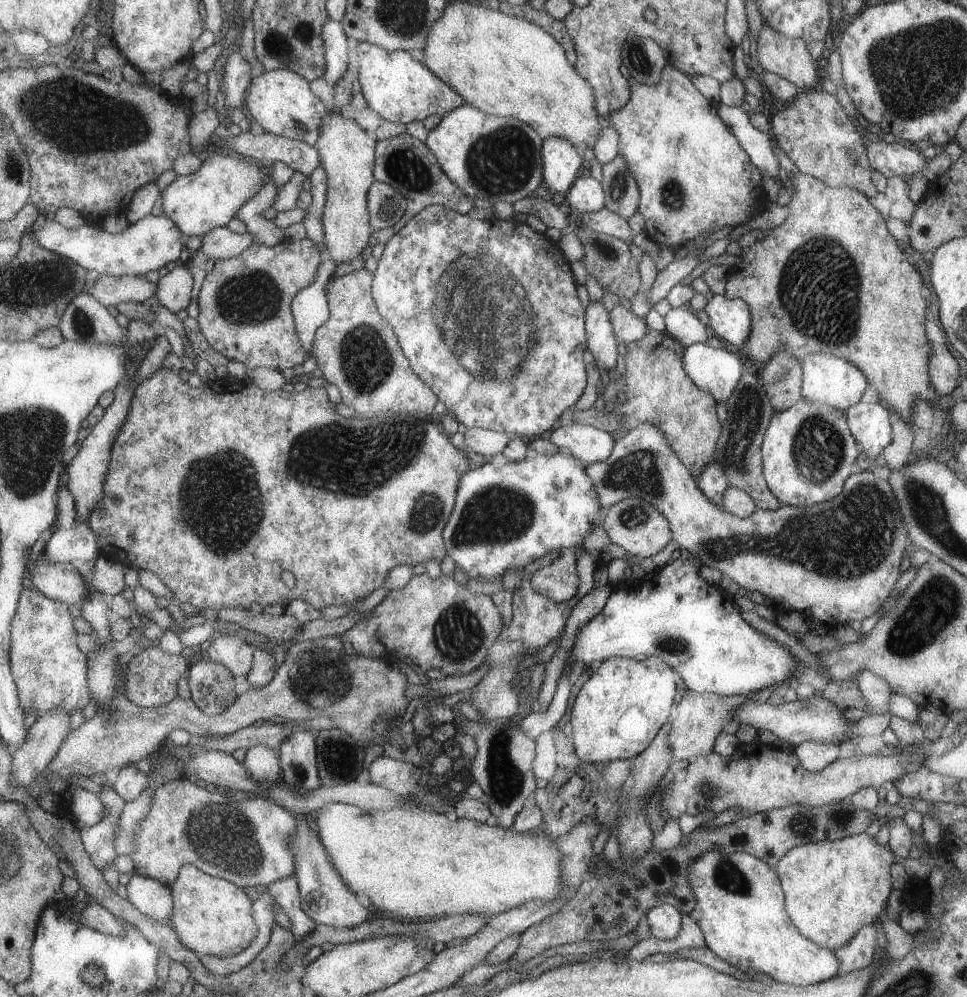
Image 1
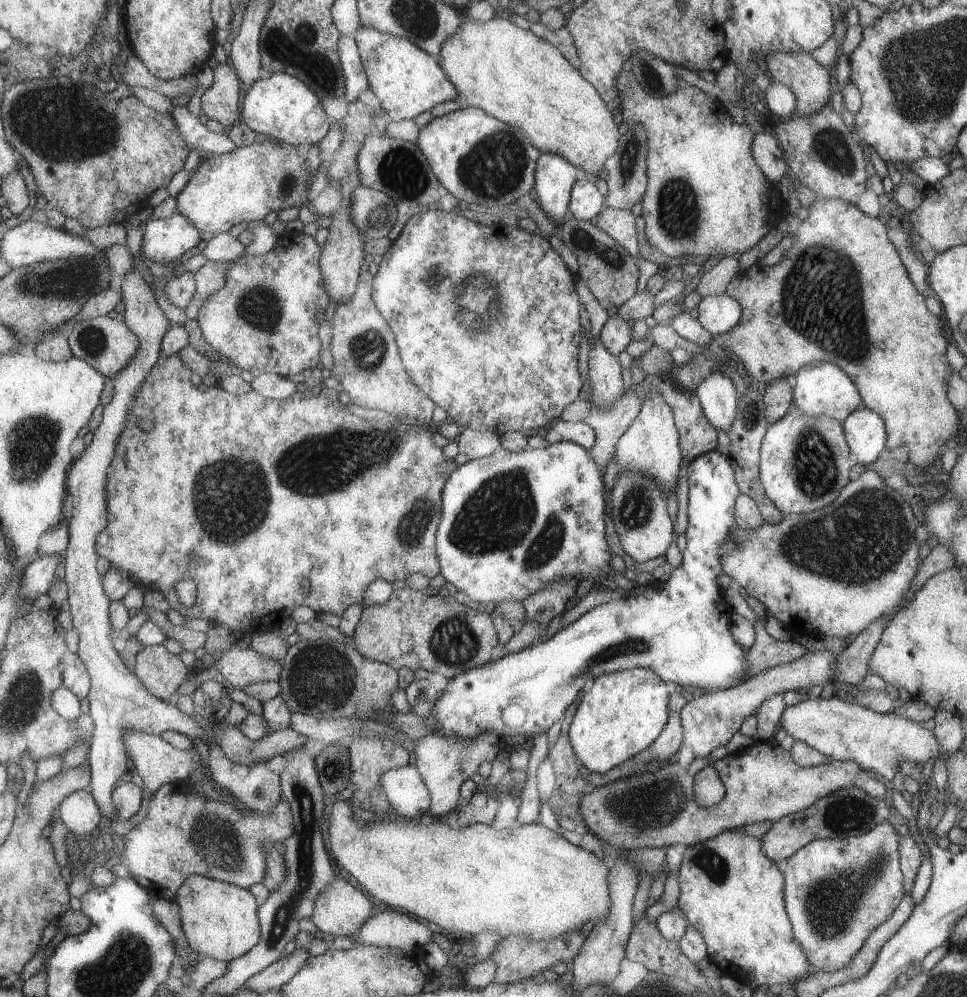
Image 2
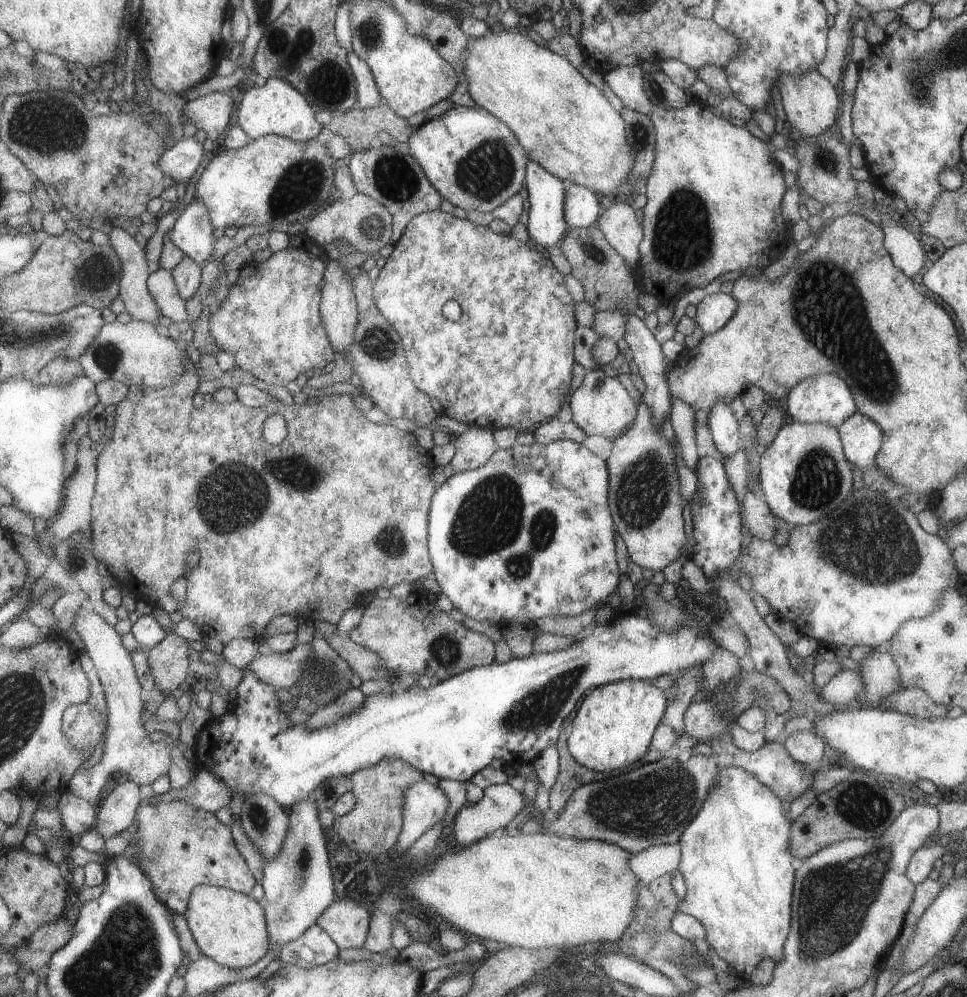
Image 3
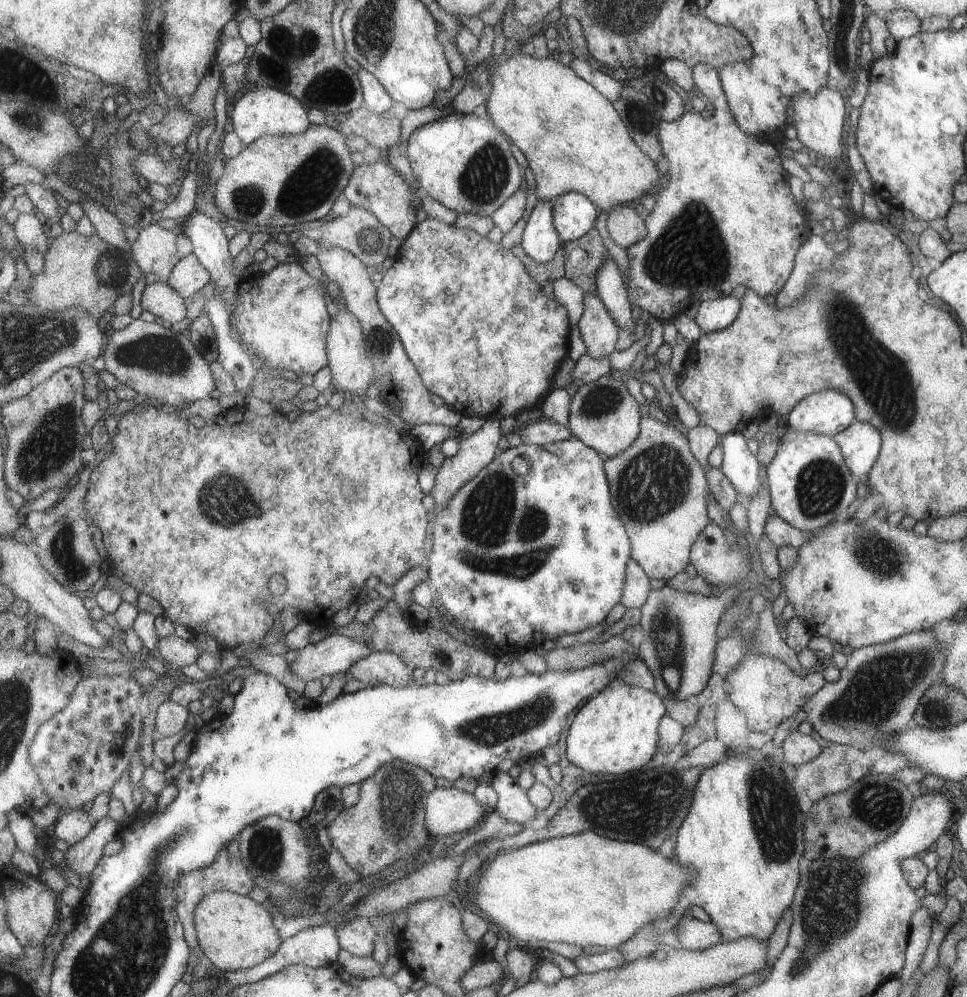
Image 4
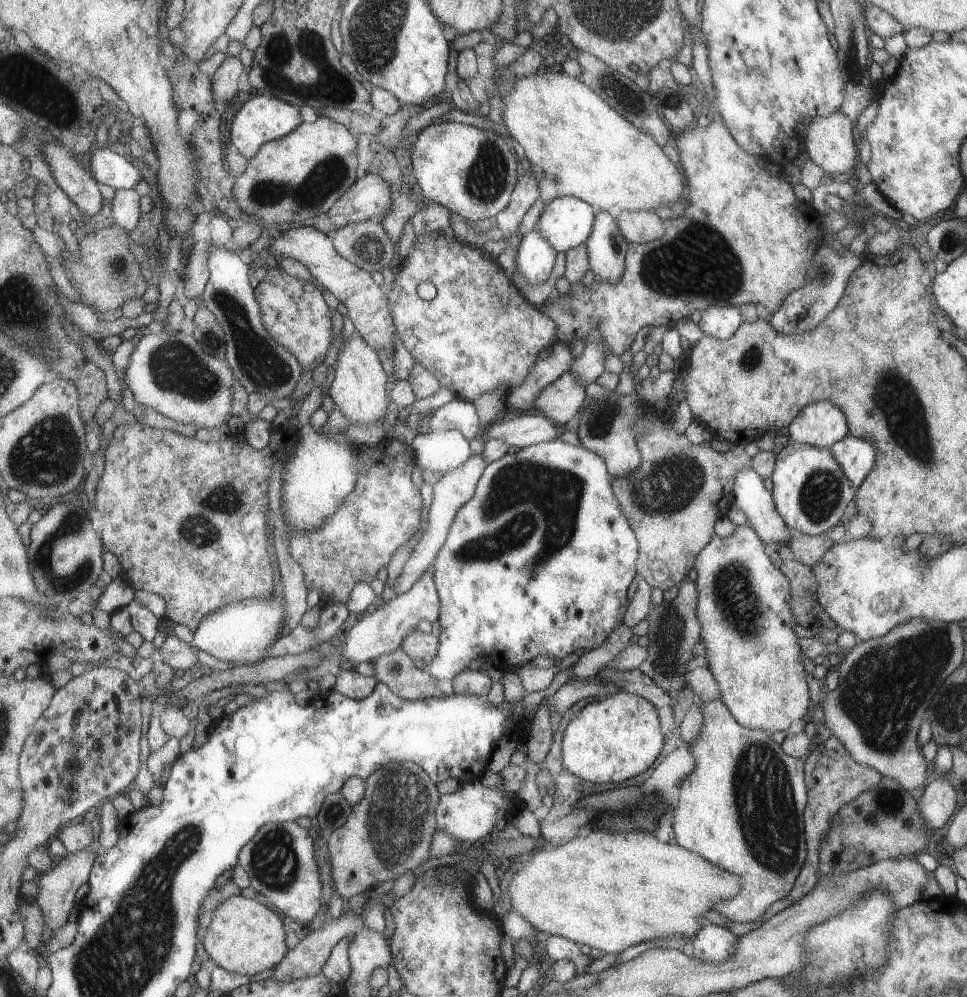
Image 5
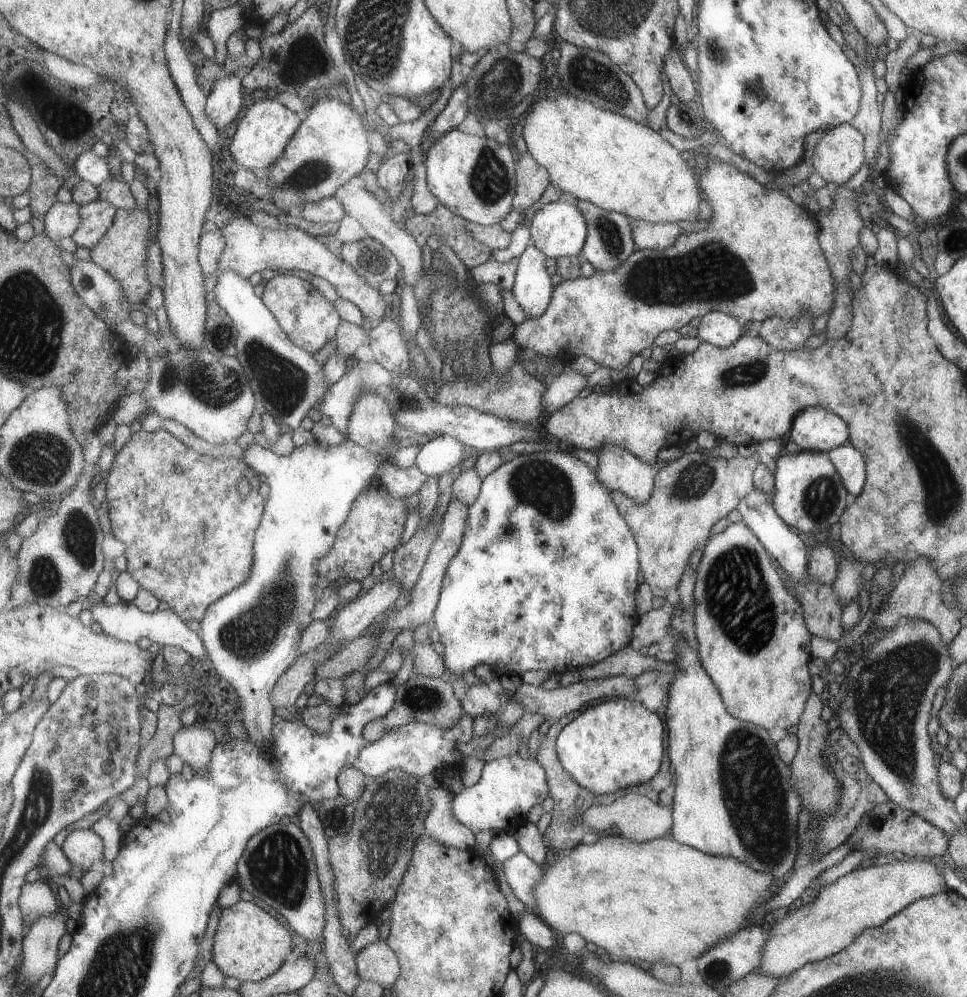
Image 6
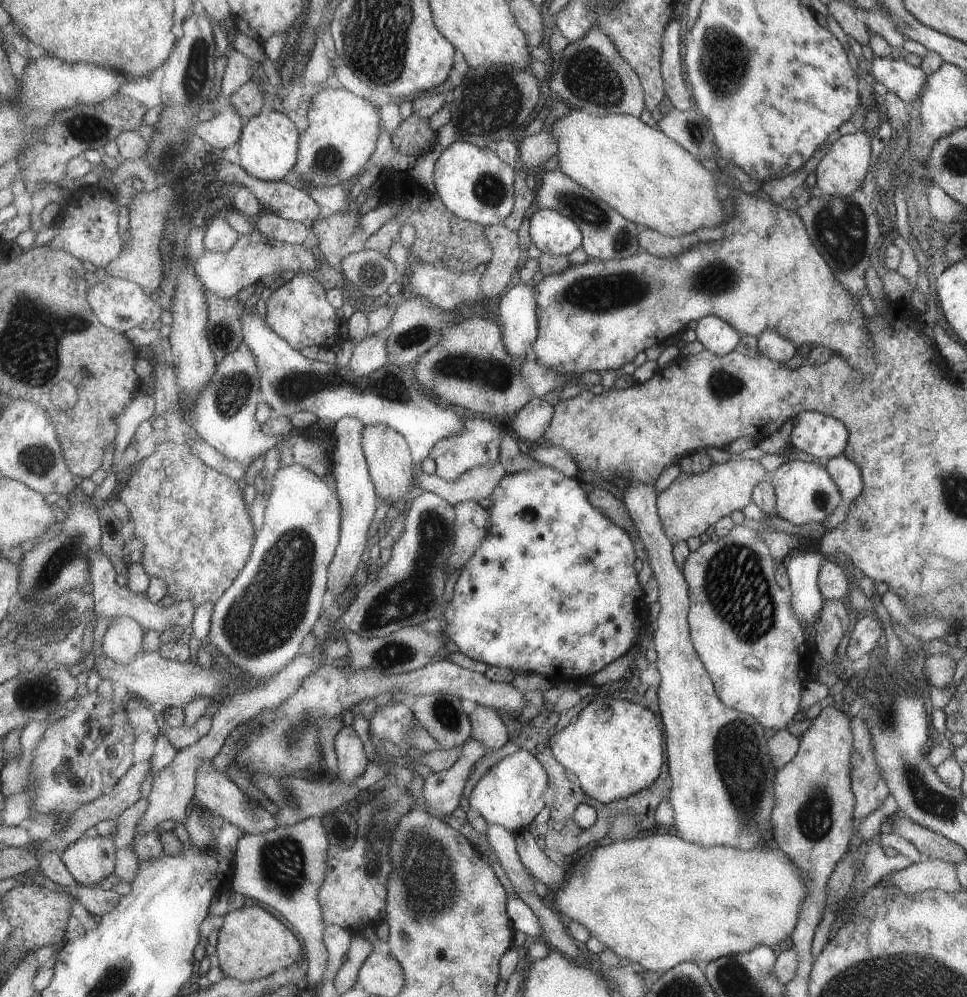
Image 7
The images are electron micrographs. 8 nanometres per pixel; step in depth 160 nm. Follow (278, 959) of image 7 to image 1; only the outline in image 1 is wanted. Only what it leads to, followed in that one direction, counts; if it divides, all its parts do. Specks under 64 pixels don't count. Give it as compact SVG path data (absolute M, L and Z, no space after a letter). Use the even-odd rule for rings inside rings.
M187 863L171 885L174 896L172 926L181 942L200 955L235 956L247 950L257 936L253 918L252 892L234 882L203 872L197 865Z

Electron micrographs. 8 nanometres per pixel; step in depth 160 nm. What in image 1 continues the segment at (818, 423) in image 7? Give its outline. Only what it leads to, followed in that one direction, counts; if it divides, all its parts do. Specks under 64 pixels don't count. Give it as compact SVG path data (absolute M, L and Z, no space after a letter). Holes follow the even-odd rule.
M810 353L799 362L803 374L800 397L805 398L805 401L827 404L841 411L860 403L859 399L868 382L864 373L855 365L826 353Z

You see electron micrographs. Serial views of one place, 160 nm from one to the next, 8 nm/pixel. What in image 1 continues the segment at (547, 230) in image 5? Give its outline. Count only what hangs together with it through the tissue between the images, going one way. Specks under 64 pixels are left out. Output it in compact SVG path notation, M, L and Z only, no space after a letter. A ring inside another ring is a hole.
M579 176L566 197L571 210L580 214L600 211L604 207L603 186L590 176Z

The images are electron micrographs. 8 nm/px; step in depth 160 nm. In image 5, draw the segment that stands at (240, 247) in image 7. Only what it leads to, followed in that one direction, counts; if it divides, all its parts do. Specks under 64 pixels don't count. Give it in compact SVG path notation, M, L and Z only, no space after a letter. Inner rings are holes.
M302 226L281 232L270 242L270 252L285 258L292 258L309 268L311 275L328 289L349 312L348 321L352 322L355 333L374 350L383 349L388 355L393 355L395 348L391 348L391 334L393 321L385 294L381 288L371 280L365 269L360 269L350 260L347 260L335 248L329 234L323 234L317 227Z

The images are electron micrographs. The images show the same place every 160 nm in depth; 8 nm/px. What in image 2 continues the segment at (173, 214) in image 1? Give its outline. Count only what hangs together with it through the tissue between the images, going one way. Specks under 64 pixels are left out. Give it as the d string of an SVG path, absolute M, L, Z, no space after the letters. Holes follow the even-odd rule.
M258 142L221 155L206 156L200 167L190 177L186 186L176 196L176 213L187 216L206 236L215 236L221 232L228 232L241 222L263 220L267 214L276 213L287 208L300 207L308 203L308 191L312 180L309 180L307 158L304 150L300 150L288 143Z

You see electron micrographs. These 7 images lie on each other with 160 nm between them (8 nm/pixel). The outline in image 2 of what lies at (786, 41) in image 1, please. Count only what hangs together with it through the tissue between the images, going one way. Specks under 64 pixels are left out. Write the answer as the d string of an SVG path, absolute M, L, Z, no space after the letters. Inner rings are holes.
M777 50L771 52L765 57L765 64L769 77L775 82L785 84L789 90L795 94L795 110L792 116L812 116L815 112L819 112L825 107L825 102L831 94L831 82L829 82L829 74L825 68L821 68L811 53L807 52L790 52L789 50Z

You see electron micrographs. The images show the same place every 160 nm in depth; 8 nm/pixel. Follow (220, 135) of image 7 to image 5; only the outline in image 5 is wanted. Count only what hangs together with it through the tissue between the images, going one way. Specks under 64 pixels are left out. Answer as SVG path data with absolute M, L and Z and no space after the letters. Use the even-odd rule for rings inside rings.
M227 54L221 67L212 76L211 91L220 110L228 108L231 100L239 94L239 78L245 72L245 66L238 57Z

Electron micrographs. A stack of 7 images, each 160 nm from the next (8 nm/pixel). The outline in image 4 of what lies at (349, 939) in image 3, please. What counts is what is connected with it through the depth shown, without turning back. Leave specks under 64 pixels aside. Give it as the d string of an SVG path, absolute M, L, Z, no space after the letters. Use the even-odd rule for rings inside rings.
M355 917L343 925L335 925L336 934L344 950L353 956L371 956L376 942L376 929L371 920Z

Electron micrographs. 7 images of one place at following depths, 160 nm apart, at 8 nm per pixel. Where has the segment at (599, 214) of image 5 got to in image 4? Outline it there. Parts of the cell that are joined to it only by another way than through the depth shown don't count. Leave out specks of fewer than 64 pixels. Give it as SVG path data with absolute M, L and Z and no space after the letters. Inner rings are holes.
M605 259L594 274L595 292L605 305L610 319L619 328L629 329L634 323L624 281L621 278L617 264L612 259Z

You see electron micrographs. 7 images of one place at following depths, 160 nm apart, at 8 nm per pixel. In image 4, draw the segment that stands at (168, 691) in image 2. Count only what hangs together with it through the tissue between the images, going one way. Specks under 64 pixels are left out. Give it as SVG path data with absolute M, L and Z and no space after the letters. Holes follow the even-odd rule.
M173 632L168 637L164 637L158 644L160 659L172 667L189 666L198 662L202 651L191 642L191 639L184 640L178 638Z

